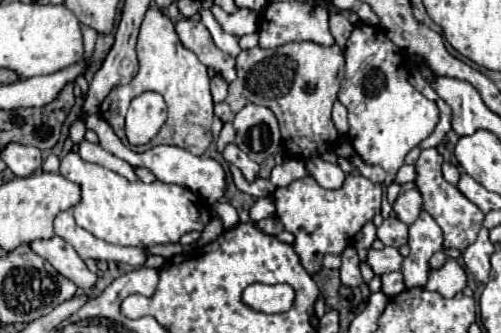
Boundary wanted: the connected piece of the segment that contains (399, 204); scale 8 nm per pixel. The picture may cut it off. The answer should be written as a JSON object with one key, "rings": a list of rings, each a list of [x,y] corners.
{"rings":[[[416,188],[400,192],[398,200],[394,202],[394,212],[404,224],[412,224],[418,218],[420,210],[422,210],[422,196]]]}

